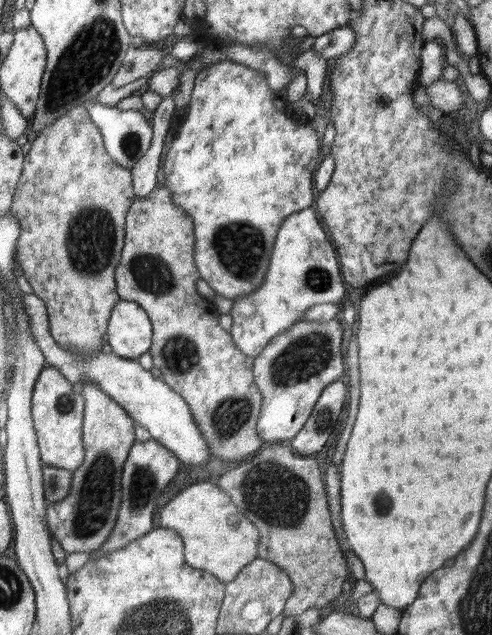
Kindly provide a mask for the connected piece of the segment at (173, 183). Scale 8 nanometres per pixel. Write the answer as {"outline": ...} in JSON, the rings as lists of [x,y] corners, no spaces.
{"outline":[[[225,60],[200,68],[194,82],[191,100],[186,105],[186,116],[183,122],[177,126],[171,148],[169,148],[169,152],[165,156],[165,162],[163,162],[164,186],[171,193],[173,205],[183,209],[192,218],[194,224],[194,263],[201,280],[207,283],[216,294],[225,296],[225,298],[234,299],[244,294],[249,295],[252,290],[258,289],[265,282],[280,224],[289,214],[307,209],[313,204],[313,172],[315,172],[317,164],[321,160],[319,153],[323,152],[325,148],[320,147],[317,130],[311,126],[311,123],[303,124],[293,120],[287,112],[287,106],[285,111],[279,111],[275,107],[276,95],[277,93],[272,92],[261,72],[253,70],[240,62]]]}

